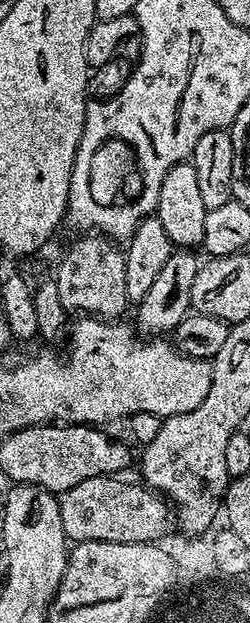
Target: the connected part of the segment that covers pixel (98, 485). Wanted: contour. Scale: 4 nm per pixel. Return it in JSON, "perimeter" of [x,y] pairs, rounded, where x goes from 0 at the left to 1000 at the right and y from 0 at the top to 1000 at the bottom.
{"perimeter":[[[392,764],[292,780],[292,787],[260,787],[236,796],[244,819],[244,844],[260,851],[272,868],[320,873],[344,867],[400,867],[456,873],[600,873],[648,868],[668,854],[668,839],[688,839],[692,822],[672,804],[632,790],[576,780],[568,775],[504,777],[492,767]]]}

